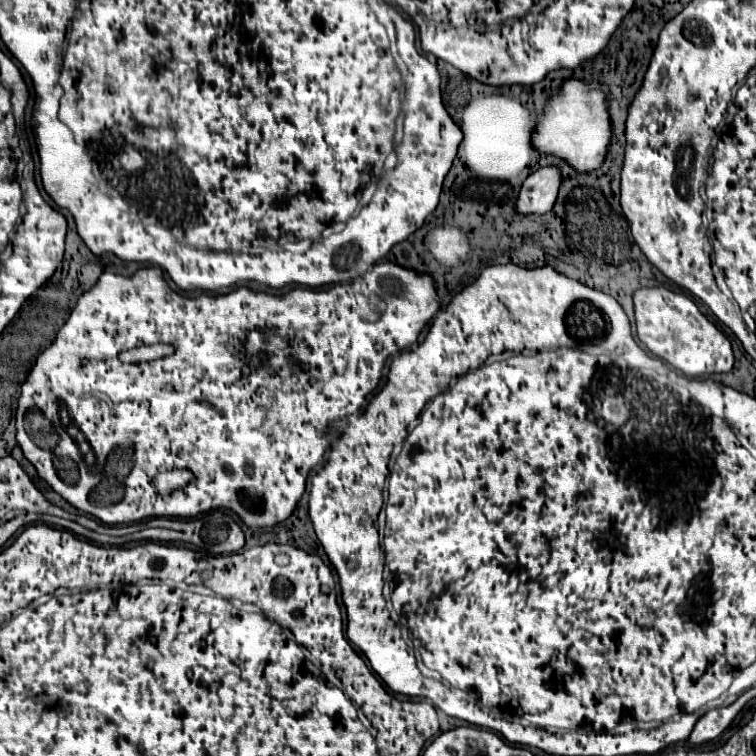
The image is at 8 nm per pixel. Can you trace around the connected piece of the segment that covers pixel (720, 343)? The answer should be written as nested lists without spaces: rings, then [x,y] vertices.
[[[664,286],[639,289],[633,297],[637,335],[649,353],[667,361],[671,368],[687,377],[701,377],[711,373],[727,373],[733,368],[733,350],[729,338],[715,327],[682,291]]]

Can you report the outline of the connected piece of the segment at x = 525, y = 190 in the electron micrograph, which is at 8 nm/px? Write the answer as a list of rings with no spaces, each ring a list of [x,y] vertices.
[[[543,167],[531,173],[519,191],[517,213],[521,215],[545,215],[553,209],[561,183],[561,171],[557,167]]]

